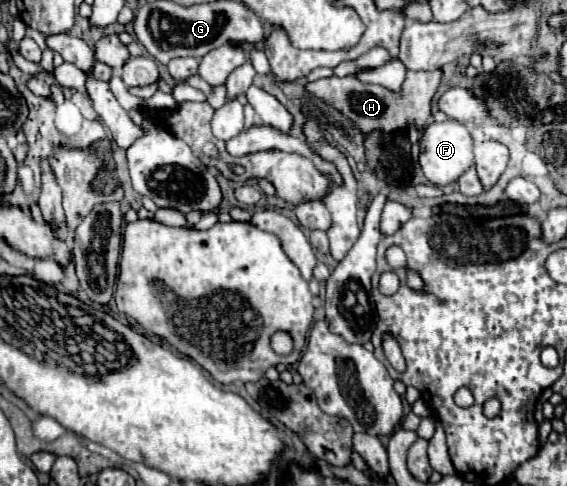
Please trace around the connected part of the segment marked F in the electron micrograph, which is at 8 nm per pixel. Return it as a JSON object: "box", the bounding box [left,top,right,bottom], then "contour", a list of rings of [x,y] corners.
{"box":[419,120,473,186],"contour":[[[457,120],[431,122],[427,126],[427,130],[423,132],[423,136],[421,136],[419,148],[421,148],[421,154],[419,154],[421,168],[427,176],[427,180],[437,184],[437,186],[445,186],[445,184],[451,184],[451,182],[459,180],[459,176],[473,166],[473,140],[471,140],[471,134]]]}

